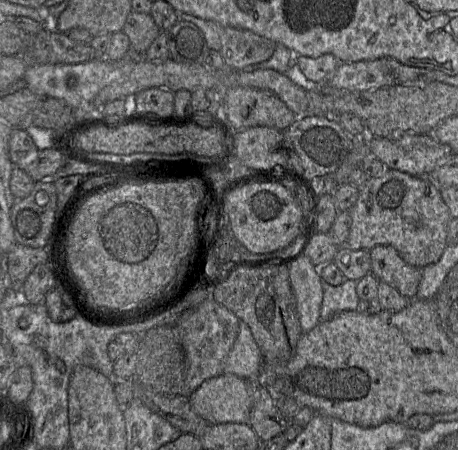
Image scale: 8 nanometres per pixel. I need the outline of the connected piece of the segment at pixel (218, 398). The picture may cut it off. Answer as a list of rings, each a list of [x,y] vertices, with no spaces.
[[[234,374],[205,380],[189,397],[192,410],[210,424],[249,423],[251,385]]]

